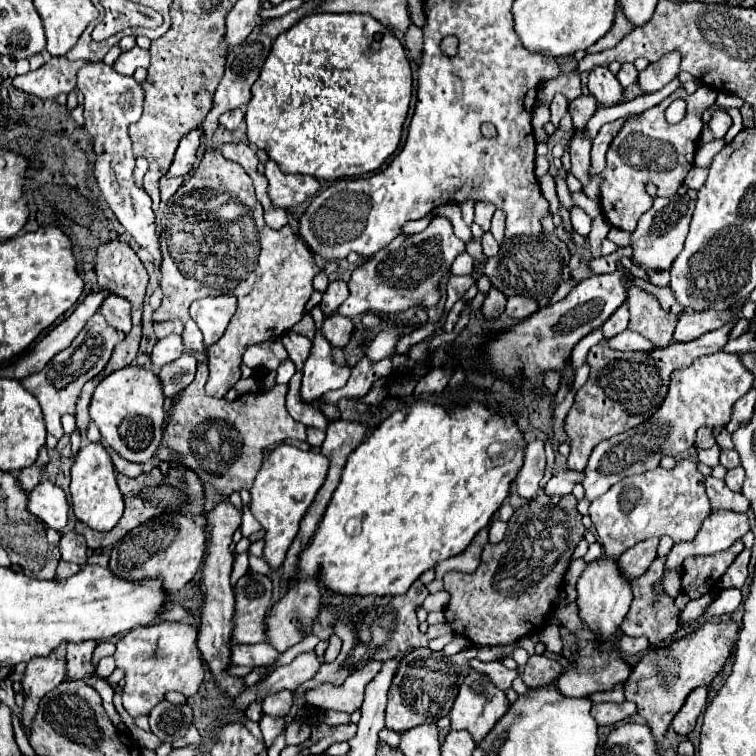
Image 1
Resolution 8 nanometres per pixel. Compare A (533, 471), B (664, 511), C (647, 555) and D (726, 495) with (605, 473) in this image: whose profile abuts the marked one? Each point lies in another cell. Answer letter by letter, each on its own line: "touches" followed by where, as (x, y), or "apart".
A: apart
B: touches (622, 479)
C: apart
D: apart

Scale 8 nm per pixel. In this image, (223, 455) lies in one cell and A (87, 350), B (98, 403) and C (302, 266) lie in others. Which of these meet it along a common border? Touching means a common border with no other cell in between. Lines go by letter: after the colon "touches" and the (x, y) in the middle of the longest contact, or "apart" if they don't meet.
A: apart
B: touches (163, 433)
C: touches (207, 380)

